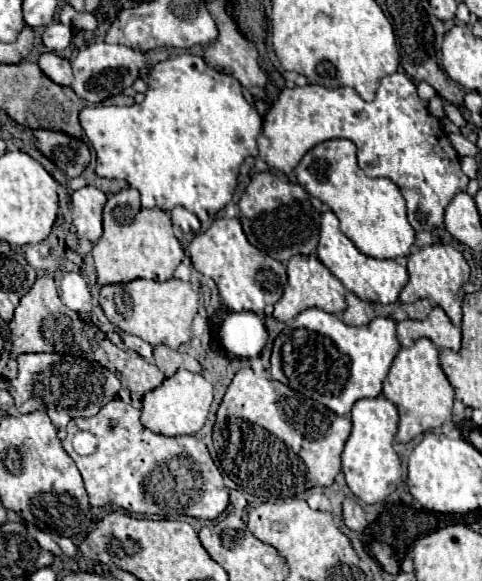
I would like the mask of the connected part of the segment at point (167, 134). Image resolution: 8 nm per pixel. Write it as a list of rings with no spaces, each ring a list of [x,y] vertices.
[[[184,53],[156,63],[142,103],[134,103],[132,107],[86,105],[80,111],[80,125],[96,149],[98,177],[128,181],[130,187],[140,191],[144,207],[170,211],[182,205],[200,219],[202,229],[208,229],[216,213],[232,199],[244,157],[258,155],[256,137],[262,131],[262,115],[246,101],[242,85],[234,77],[208,67],[200,55]]]

